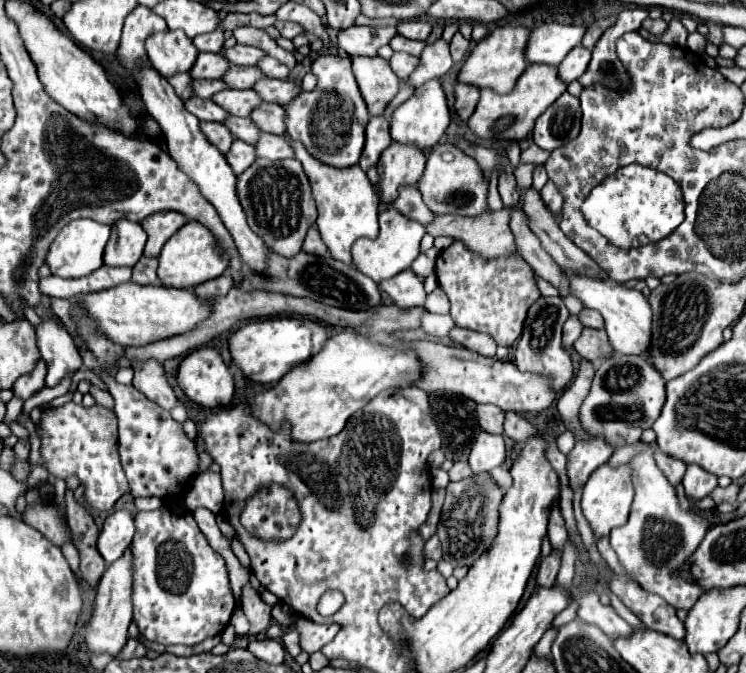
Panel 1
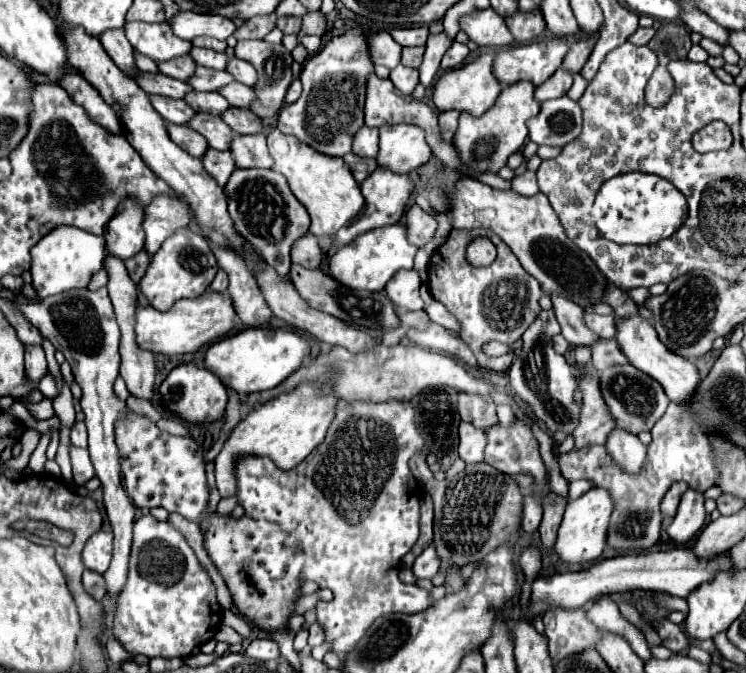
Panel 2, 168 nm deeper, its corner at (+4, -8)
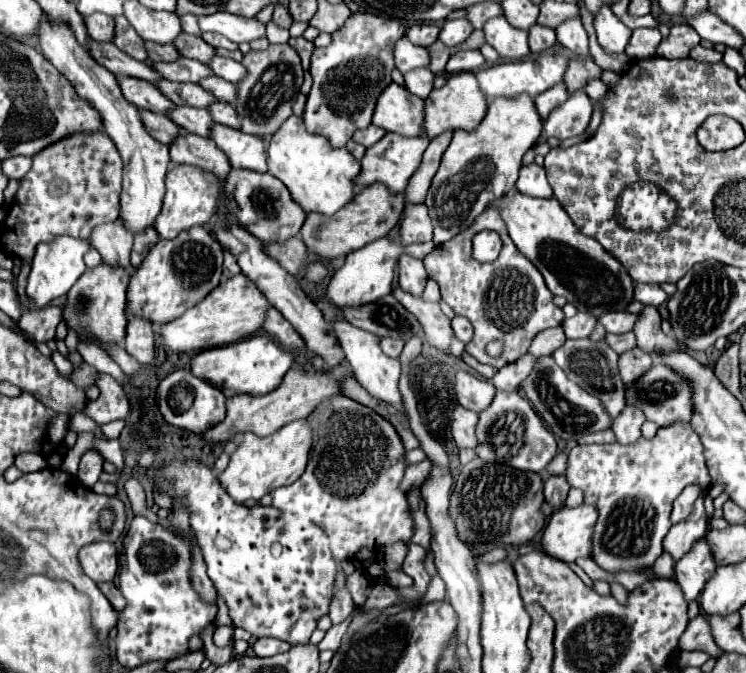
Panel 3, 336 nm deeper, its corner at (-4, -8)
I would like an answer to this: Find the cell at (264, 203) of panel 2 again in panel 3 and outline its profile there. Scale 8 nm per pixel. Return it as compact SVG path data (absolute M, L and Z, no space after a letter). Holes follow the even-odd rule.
M233 169L229 179L225 179L225 195L229 195L229 203L233 203L241 227L245 227L245 231L261 239L263 243L295 237L305 223L305 211L291 199L289 189L269 173Z

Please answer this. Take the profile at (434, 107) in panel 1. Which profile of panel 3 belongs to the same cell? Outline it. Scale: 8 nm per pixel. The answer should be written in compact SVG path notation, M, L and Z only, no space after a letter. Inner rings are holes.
M387 133L381 141L369 147L361 159L361 173L357 175L357 187L369 187L373 183L381 183L389 189L391 195L399 195L407 187L407 179L415 173L421 163L421 155L427 149L427 137L403 137L397 133Z

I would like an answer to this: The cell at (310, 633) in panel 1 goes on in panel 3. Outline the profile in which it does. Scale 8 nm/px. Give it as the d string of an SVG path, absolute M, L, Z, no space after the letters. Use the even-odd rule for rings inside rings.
M341 587L341 589L335 593L335 597L333 597L333 601L331 601L331 609L329 609L329 617L331 617L333 625L345 621L345 619L351 615L353 609L355 609L355 603L353 603L353 599L351 599L351 593L347 591L347 587Z

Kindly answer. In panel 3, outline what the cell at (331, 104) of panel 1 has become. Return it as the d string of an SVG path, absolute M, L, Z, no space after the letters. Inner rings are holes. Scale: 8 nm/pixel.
M351 13L343 27L331 35L331 43L313 51L313 87L303 115L309 133L325 135L333 147L345 147L353 131L369 127L377 97L389 83L393 83L393 43L405 37L405 31L405 25L395 19L385 19L373 13Z

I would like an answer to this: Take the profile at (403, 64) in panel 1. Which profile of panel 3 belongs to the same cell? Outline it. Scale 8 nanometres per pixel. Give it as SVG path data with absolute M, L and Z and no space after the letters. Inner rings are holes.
M421 67L421 69L413 69L409 73L405 73L405 85L407 85L407 91L411 91L413 95L425 99L431 89L433 89L433 79L435 75L427 69L427 67Z

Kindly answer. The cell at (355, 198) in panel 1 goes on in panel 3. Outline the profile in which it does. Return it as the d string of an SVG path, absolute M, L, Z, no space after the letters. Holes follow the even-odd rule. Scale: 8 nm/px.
M291 115L283 123L283 127L271 137L267 147L267 159L269 173L287 185L293 201L299 203L305 211L333 215L355 195L353 179L359 173L359 161L345 147L333 147L323 135L307 133L301 117L297 115Z

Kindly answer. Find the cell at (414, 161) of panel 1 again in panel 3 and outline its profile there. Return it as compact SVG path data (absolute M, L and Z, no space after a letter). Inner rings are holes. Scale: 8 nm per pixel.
M377 183L377 185L365 187L363 191L359 191L353 197L353 203L341 207L341 211L337 211L337 215L325 217L325 215L317 215L317 213L307 213L307 221L301 227L299 235L305 241L305 245L309 247L309 253L315 253L315 255L327 257L327 259L343 257L343 255L349 255L351 251L365 247L373 239L385 237L397 225L403 203L405 203L405 195L393 197L383 185Z

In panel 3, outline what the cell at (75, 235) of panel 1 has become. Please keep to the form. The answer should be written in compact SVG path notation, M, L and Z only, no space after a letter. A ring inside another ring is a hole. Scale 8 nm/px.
M65 235L65 237L51 241L51 243L41 243L37 247L33 261L31 261L27 287L25 287L25 293L35 303L35 307L45 307L53 299L65 295L75 285L75 281L87 271L85 263L83 263L83 255L87 253L89 245L91 245L89 241L81 241L81 239Z

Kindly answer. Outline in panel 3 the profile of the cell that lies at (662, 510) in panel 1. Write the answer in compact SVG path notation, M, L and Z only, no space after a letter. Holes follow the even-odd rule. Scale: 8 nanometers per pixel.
M625 405L625 411L621 411L621 415L617 415L611 429L615 431L619 443L629 445L641 437L639 429L643 423L645 423L645 415L641 415L641 411L637 411L637 407Z

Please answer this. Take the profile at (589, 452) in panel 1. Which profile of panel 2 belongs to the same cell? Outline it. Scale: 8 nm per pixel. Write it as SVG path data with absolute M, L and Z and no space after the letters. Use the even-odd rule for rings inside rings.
M587 365L587 373L581 377L583 389L583 409L577 429L571 433L575 439L575 449L587 445L605 445L609 433L615 429L615 423L607 411L607 405L599 393L599 375Z

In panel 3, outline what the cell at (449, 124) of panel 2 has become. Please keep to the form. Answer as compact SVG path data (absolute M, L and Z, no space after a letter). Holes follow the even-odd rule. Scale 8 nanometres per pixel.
M447 131L445 135L439 135L439 137L431 139L429 147L427 147L425 153L423 153L421 165L417 167L417 171L413 173L413 177L409 179L409 185L407 185L407 189L405 189L407 203L423 203L423 201L425 201L427 189L429 189L429 185L431 185L433 175L437 173L441 155L443 155L443 151L447 149L449 141L451 141L451 133L449 133L449 131Z

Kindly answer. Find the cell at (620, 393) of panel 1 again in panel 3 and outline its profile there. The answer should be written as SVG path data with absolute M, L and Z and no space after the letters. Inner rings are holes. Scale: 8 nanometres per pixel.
M655 361L655 365L641 379L637 379L633 385L627 387L627 403L639 407L649 421L661 427L681 423L681 421L689 423L693 417L691 415L693 401L691 401L689 383L685 383L685 379L681 379L681 375L677 375L675 371L669 371L669 367L665 367L665 363L661 361Z

